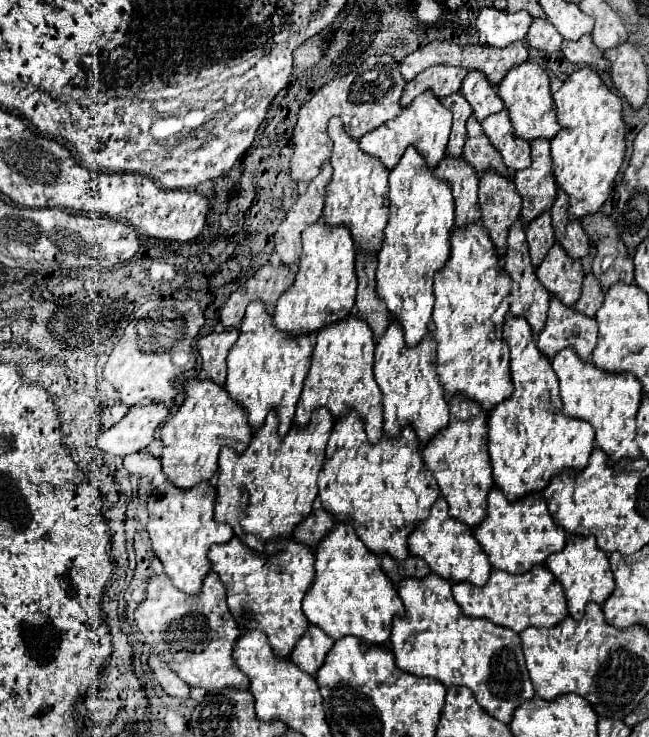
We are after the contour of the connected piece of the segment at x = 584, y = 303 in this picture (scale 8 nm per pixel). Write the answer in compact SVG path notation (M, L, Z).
M587 274L585 276L585 282L583 282L581 298L575 304L575 310L593 318L597 314L597 310L601 308L601 302L603 302L601 284L599 284L599 280L593 274Z

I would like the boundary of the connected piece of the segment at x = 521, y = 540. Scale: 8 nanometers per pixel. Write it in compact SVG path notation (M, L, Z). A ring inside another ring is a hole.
M493 488L489 492L487 518L473 530L473 534L485 550L491 566L511 574L523 574L533 566L545 564L545 558L549 554L561 552L565 548L567 538L565 530L561 530L561 526L555 526L541 494L531 494L511 504L499 488Z

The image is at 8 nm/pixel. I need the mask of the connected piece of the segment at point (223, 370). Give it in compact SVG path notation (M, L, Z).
M235 328L231 330L215 330L209 336L203 336L197 340L197 350L203 360L205 376L225 388L225 376L227 376L227 354L237 342L239 332Z

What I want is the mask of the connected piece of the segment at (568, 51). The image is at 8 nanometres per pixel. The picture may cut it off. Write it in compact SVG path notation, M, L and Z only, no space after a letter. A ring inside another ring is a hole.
M583 36L577 42L571 40L563 40L561 46L563 56L571 62L571 64L581 64L581 66L589 66L595 72L609 72L609 62L605 60L603 52L593 44L591 36Z

